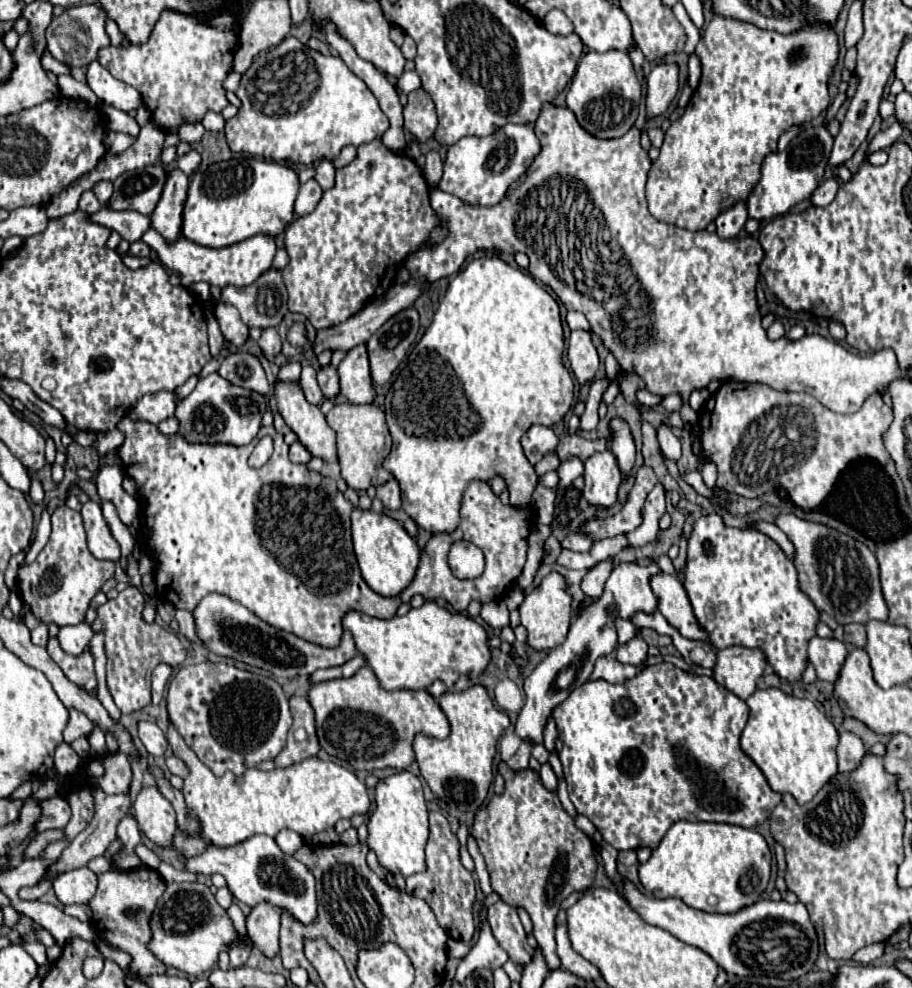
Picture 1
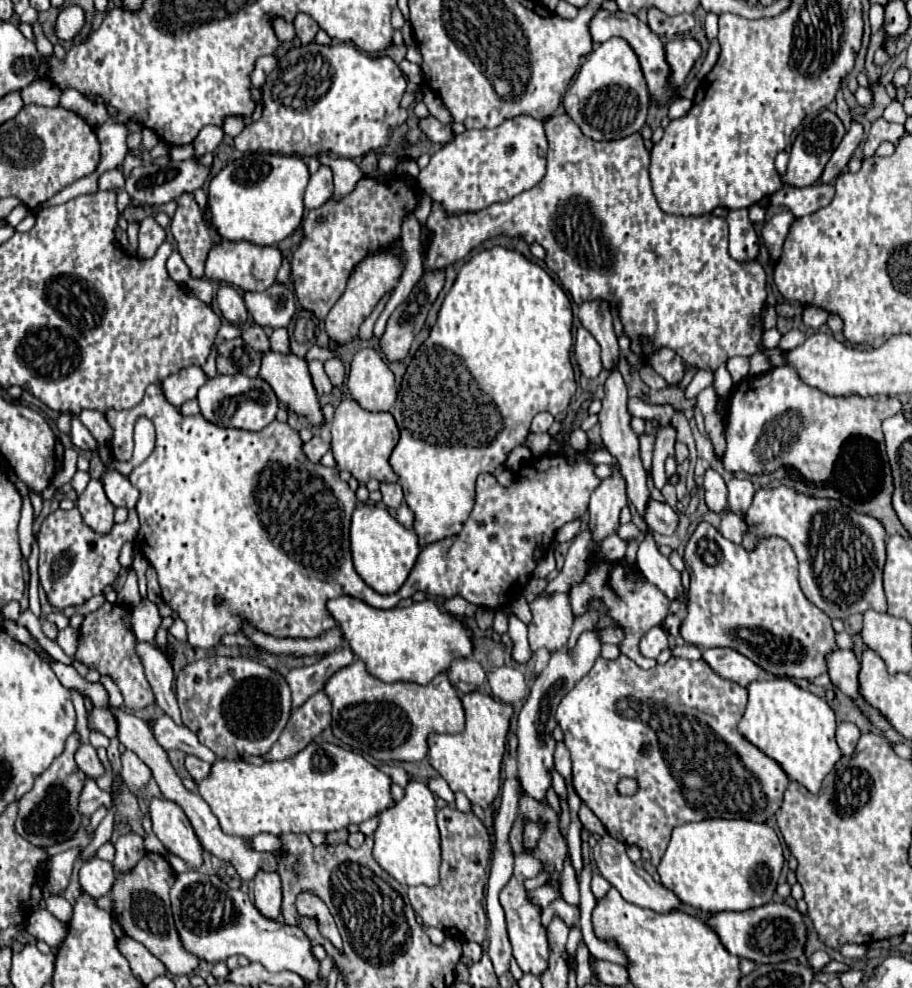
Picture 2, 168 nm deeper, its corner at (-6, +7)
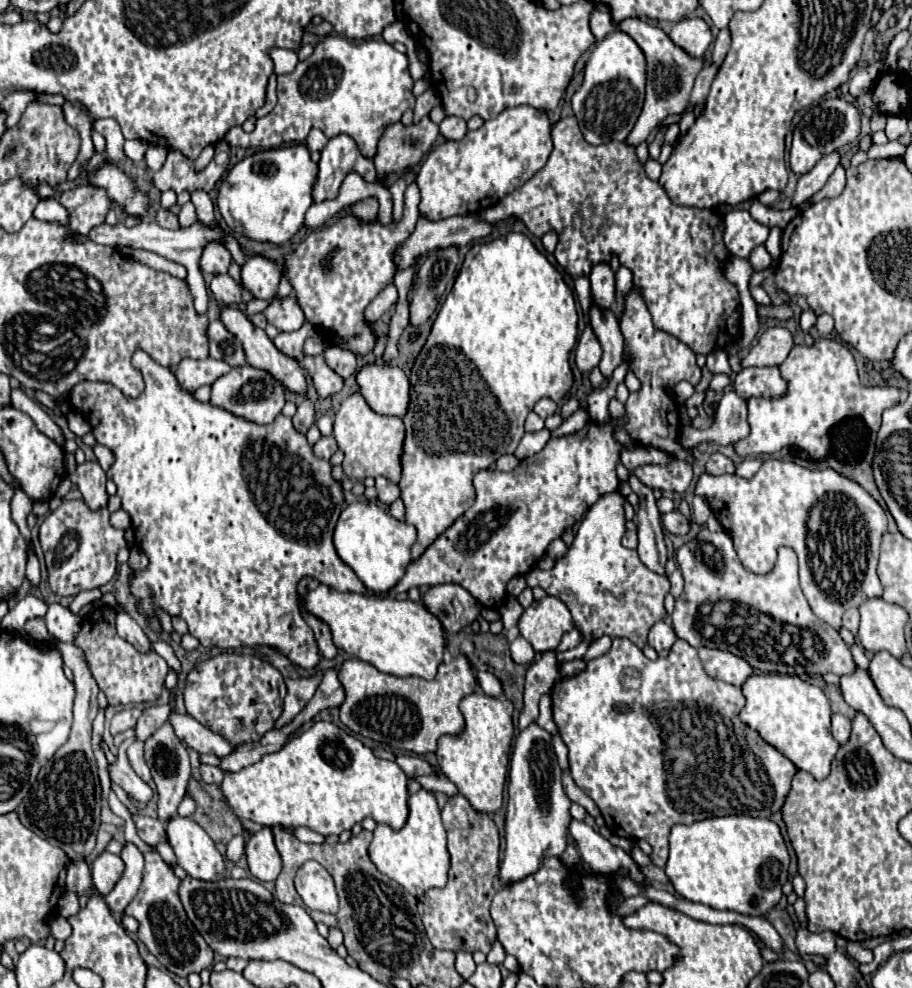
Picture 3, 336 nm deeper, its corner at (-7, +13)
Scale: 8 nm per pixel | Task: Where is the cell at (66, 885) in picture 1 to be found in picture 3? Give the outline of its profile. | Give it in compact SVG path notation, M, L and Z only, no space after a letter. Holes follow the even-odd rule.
M102 852L92 866L92 876L94 876L94 886L98 888L98 892L102 896L110 894L112 888L116 886L116 882L120 880L124 872L124 862L120 856L110 854L110 852Z

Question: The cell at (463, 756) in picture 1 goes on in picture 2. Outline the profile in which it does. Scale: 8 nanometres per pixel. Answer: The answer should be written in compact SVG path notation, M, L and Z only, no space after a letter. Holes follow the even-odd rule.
M473 690L461 696L465 708L465 730L459 734L431 734L429 744L429 764L447 780L453 792L463 792L471 804L489 808L499 794L501 760L505 754L505 738L509 730L509 720L513 716L511 704L493 700L489 694Z

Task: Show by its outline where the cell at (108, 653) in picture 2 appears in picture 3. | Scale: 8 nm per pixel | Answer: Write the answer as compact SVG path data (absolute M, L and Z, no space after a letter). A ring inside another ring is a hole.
M98 620L90 632L80 632L74 642L84 650L88 666L92 668L92 676L96 678L100 690L108 698L108 706L126 706L138 702L156 702L164 690L164 678L168 674L168 664L154 650L140 652L126 640L116 634L114 624L106 620Z

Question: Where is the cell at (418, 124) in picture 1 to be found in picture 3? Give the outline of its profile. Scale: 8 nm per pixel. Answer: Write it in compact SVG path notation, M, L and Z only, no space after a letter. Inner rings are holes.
M450 116L450 118L444 118L440 124L440 134L448 140L462 140L466 136L466 132L468 132L468 128L466 128L464 118Z

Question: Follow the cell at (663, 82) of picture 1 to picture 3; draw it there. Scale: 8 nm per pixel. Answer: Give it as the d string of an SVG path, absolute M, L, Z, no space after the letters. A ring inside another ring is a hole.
M686 18L680 20L672 32L668 34L674 44L684 48L690 56L702 56L712 42L710 26L702 18Z

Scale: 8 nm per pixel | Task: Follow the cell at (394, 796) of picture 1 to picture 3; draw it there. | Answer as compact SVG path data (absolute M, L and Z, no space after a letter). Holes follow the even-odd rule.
M420 790L410 796L410 818L402 830L394 832L386 824L376 826L370 844L370 860L382 874L398 882L416 898L430 888L444 888L448 880L450 854L446 848L446 830L440 820L440 808L432 792Z

